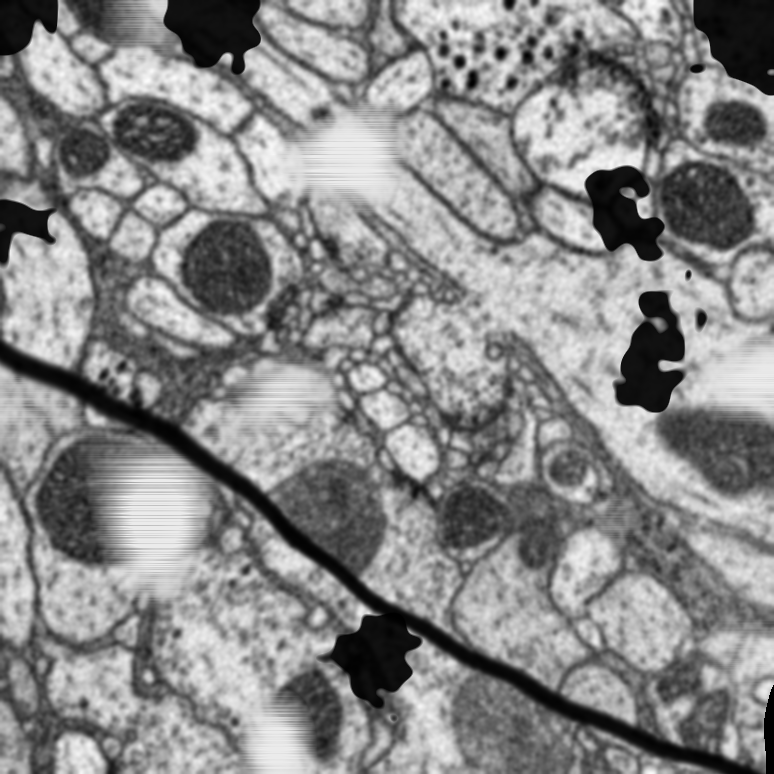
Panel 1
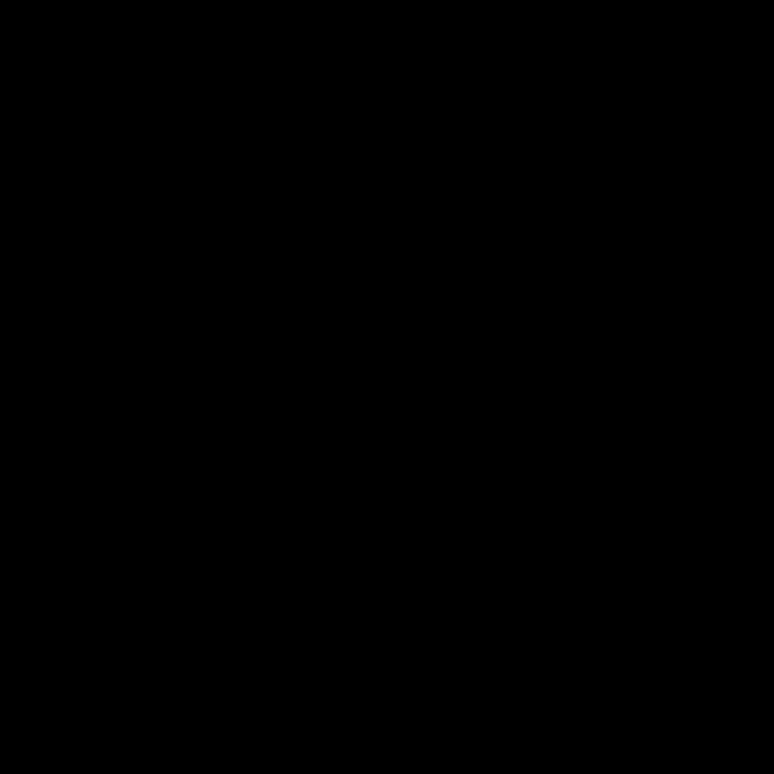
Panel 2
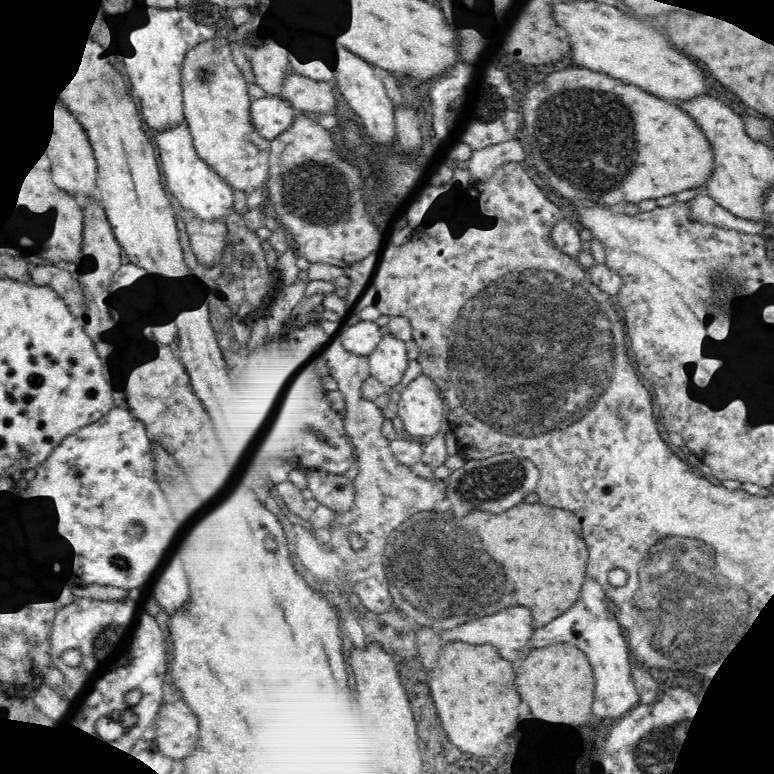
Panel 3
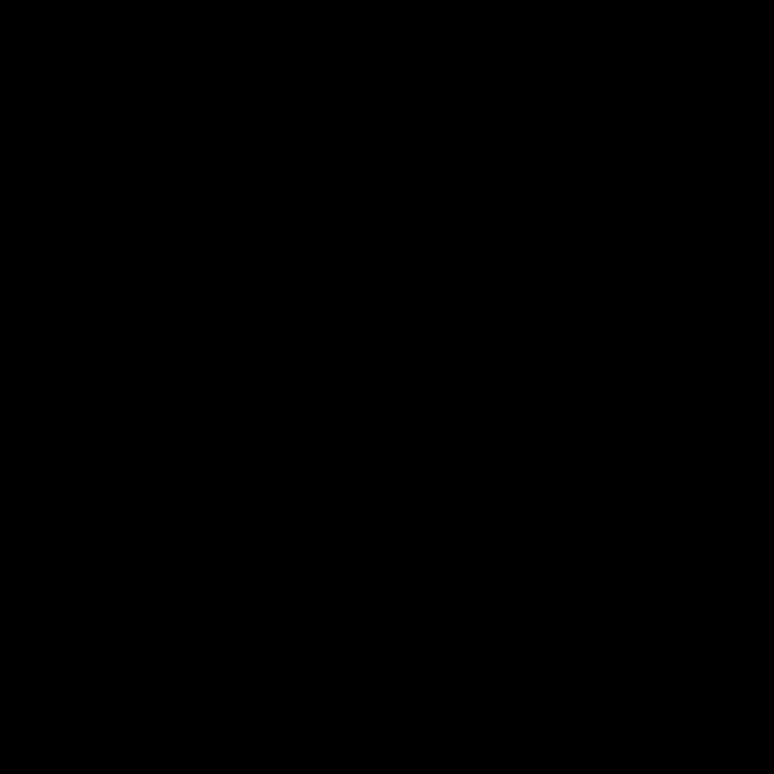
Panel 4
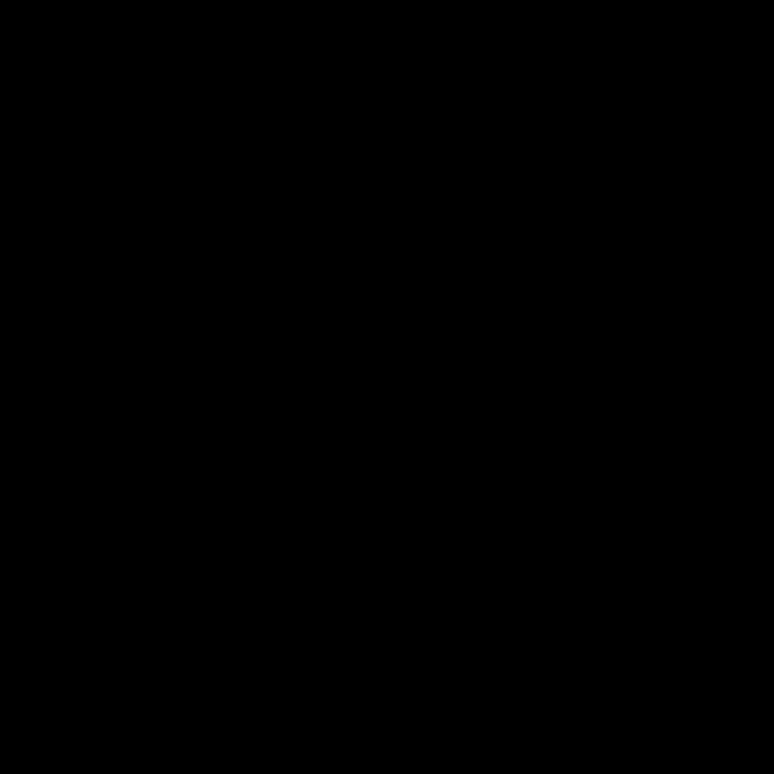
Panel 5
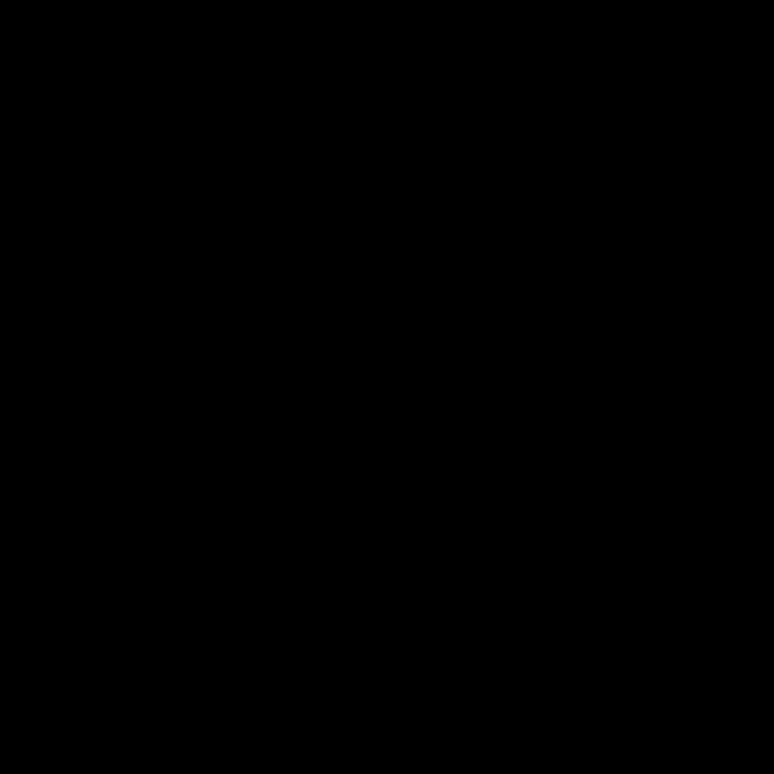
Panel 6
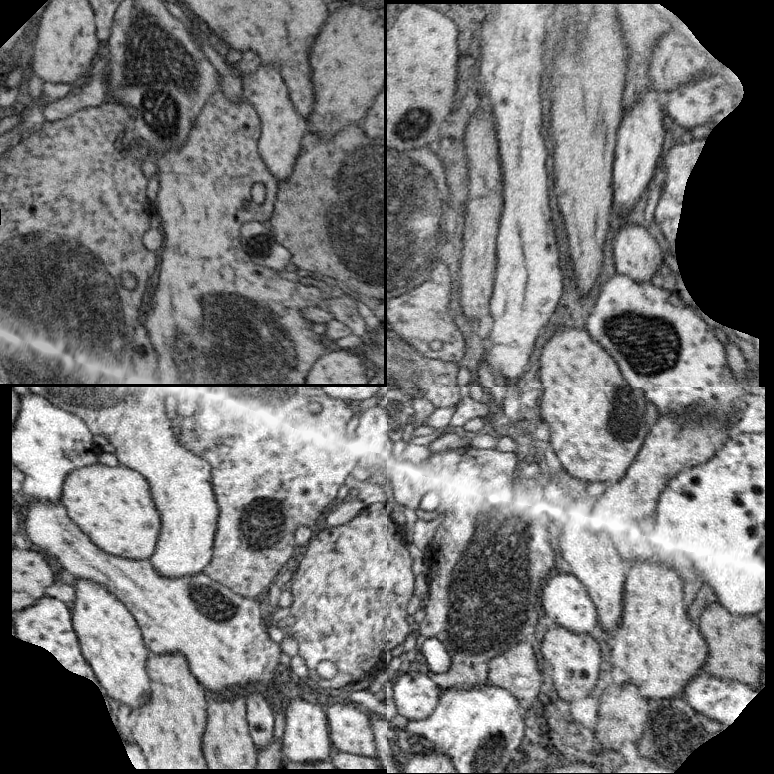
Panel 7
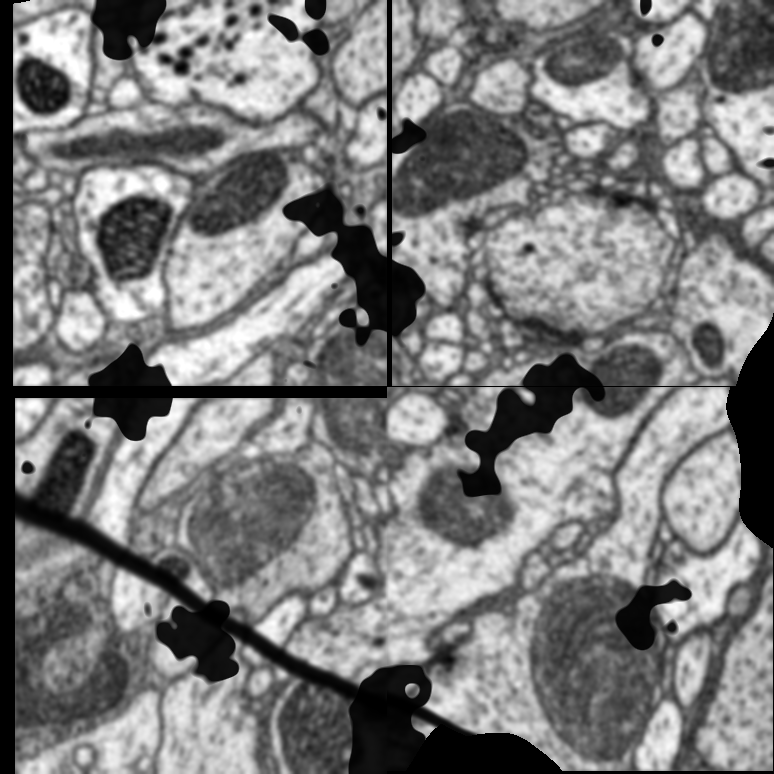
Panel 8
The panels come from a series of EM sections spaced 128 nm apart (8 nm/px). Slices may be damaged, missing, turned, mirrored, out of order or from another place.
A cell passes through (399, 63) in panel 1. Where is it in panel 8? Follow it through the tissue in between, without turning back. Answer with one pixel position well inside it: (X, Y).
(420, 96)

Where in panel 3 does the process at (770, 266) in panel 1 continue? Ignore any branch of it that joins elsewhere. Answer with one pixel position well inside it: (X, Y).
(178, 729)

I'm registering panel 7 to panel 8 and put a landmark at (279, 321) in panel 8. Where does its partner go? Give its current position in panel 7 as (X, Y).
(497, 372)

